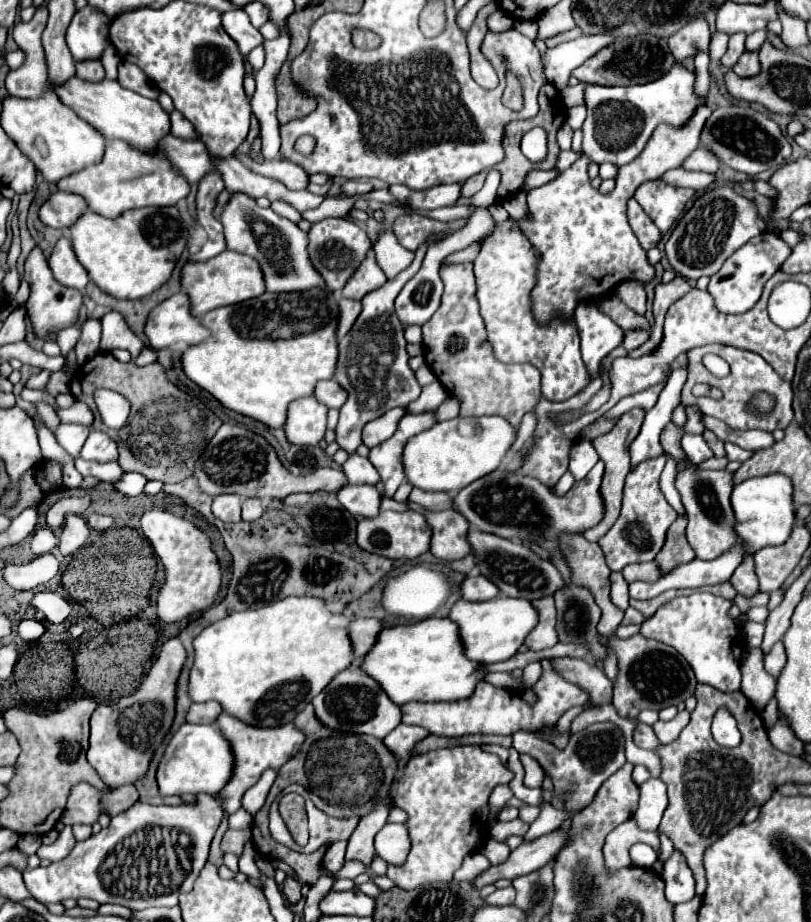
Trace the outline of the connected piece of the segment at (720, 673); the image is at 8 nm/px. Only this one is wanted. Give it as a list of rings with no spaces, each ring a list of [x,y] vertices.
[[[693,593],[677,597],[659,607],[659,611],[641,625],[641,635],[673,645],[691,665],[699,683],[717,687],[719,691],[737,691],[741,685],[739,661],[745,649],[741,631],[727,615],[731,601],[711,593]]]

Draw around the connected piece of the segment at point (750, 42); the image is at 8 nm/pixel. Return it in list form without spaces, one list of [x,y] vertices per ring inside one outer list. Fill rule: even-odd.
[[[763,29],[763,31],[755,31],[755,33],[747,35],[745,49],[747,49],[747,51],[757,51],[757,49],[763,45],[765,39],[767,39],[767,29]]]

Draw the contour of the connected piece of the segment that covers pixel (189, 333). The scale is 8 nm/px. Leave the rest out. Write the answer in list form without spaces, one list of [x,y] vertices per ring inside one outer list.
[[[181,291],[159,303],[145,321],[145,335],[153,349],[171,347],[179,341],[197,345],[211,333],[189,313],[189,297]]]

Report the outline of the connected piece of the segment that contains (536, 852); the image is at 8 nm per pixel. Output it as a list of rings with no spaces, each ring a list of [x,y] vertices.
[[[553,831],[531,843],[523,841],[515,851],[511,851],[511,857],[505,863],[491,865],[487,871],[479,873],[473,879],[473,887],[483,889],[485,885],[491,885],[499,879],[515,879],[515,877],[527,875],[531,871],[537,871],[565,847],[567,837],[569,837],[569,833]]]

